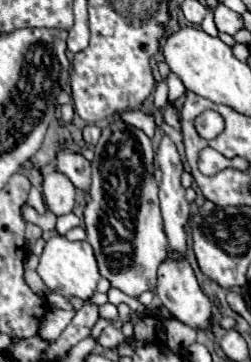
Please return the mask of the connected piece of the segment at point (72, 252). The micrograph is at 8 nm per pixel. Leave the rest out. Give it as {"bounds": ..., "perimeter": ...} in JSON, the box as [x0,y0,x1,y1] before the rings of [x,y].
{"bounds":[37,234,101,300],"perimeter":[[[55,234],[53,238],[47,240],[43,254],[39,258],[39,268],[37,274],[41,276],[41,280],[47,284],[47,288],[55,294],[61,294],[65,298],[83,298],[87,300],[89,296],[93,296],[97,282],[101,278],[99,268],[97,268],[97,260],[93,254],[93,248],[89,246],[89,242],[69,242],[63,236]]]}

